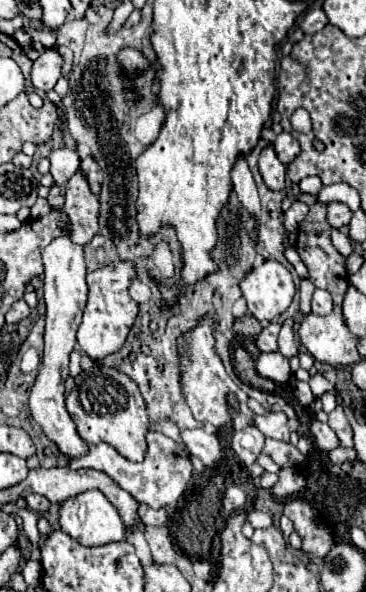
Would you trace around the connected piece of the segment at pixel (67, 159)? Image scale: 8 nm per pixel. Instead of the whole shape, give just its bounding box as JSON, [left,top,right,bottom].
[49,148,79,186]

